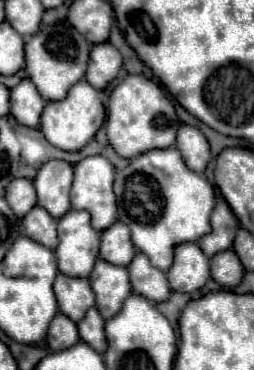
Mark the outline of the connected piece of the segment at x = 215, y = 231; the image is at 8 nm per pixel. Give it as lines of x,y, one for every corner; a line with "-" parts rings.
218,200
218,204
212,210
210,224
212,224
212,232
200,238
198,246
200,250
204,250
204,254
212,258
216,252
228,250
232,246
238,230
238,218
232,214
230,206
224,200

